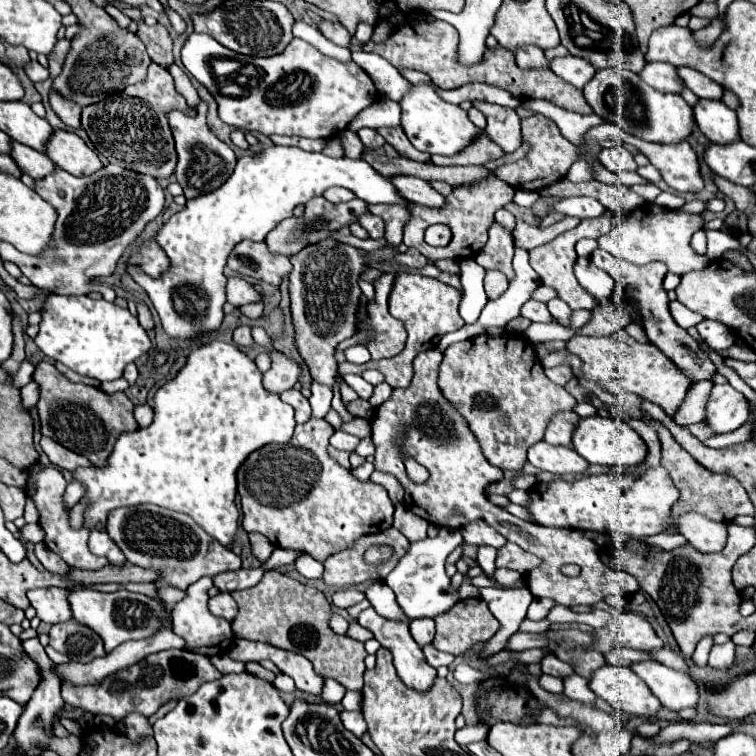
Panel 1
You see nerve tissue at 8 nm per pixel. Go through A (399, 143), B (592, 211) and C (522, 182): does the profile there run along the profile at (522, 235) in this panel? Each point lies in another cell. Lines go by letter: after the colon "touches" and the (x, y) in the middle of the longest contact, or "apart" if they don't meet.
A: apart
B: touches (573, 216)
C: apart

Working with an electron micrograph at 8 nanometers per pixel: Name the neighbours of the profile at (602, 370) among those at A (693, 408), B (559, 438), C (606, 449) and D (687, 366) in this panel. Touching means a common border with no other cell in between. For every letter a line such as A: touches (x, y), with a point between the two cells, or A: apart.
A: touches (683, 398)
B: apart
C: apart
D: touches (671, 360)

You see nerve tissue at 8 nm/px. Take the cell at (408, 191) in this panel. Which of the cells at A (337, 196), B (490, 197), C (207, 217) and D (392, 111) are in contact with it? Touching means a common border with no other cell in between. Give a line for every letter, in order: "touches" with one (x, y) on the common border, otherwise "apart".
A: apart
B: touches (429, 206)
C: touches (396, 191)
D: apart

